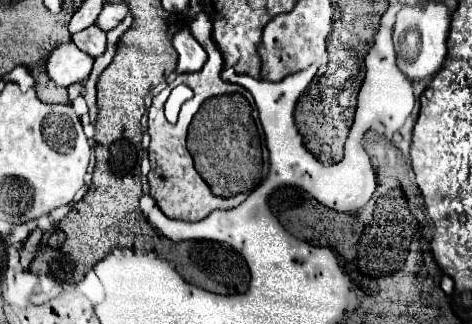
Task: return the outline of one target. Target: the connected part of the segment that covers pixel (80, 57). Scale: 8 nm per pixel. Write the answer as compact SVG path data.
M65 43L53 49L53 53L47 59L47 73L49 77L61 85L69 87L73 83L79 83L89 77L93 65L93 57L83 53L77 45Z

